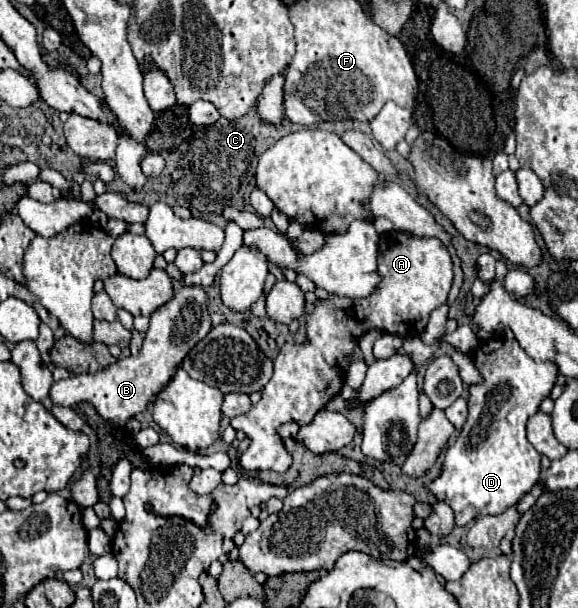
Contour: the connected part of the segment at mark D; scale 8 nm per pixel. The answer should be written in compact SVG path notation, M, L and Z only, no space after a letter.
M485 342L475 350L473 362L483 376L483 382L469 386L469 418L455 444L449 446L445 454L441 476L429 486L439 502L447 502L453 508L457 526L469 524L479 514L505 512L539 482L541 454L529 444L525 436L525 426L527 420L539 412L541 402L549 396L557 378L557 366L553 362L535 362L525 350L517 346L517 342Z

